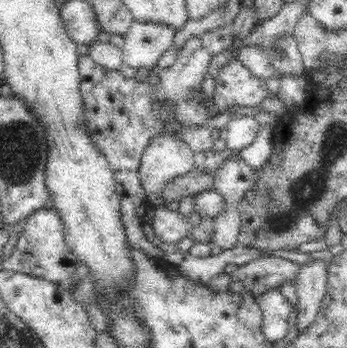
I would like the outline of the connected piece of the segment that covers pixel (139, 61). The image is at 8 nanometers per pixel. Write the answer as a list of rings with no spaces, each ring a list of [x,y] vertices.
[[[133,20],[123,35],[121,54],[124,65],[148,71],[156,67],[164,52],[173,46],[176,30],[176,26],[167,23]]]

